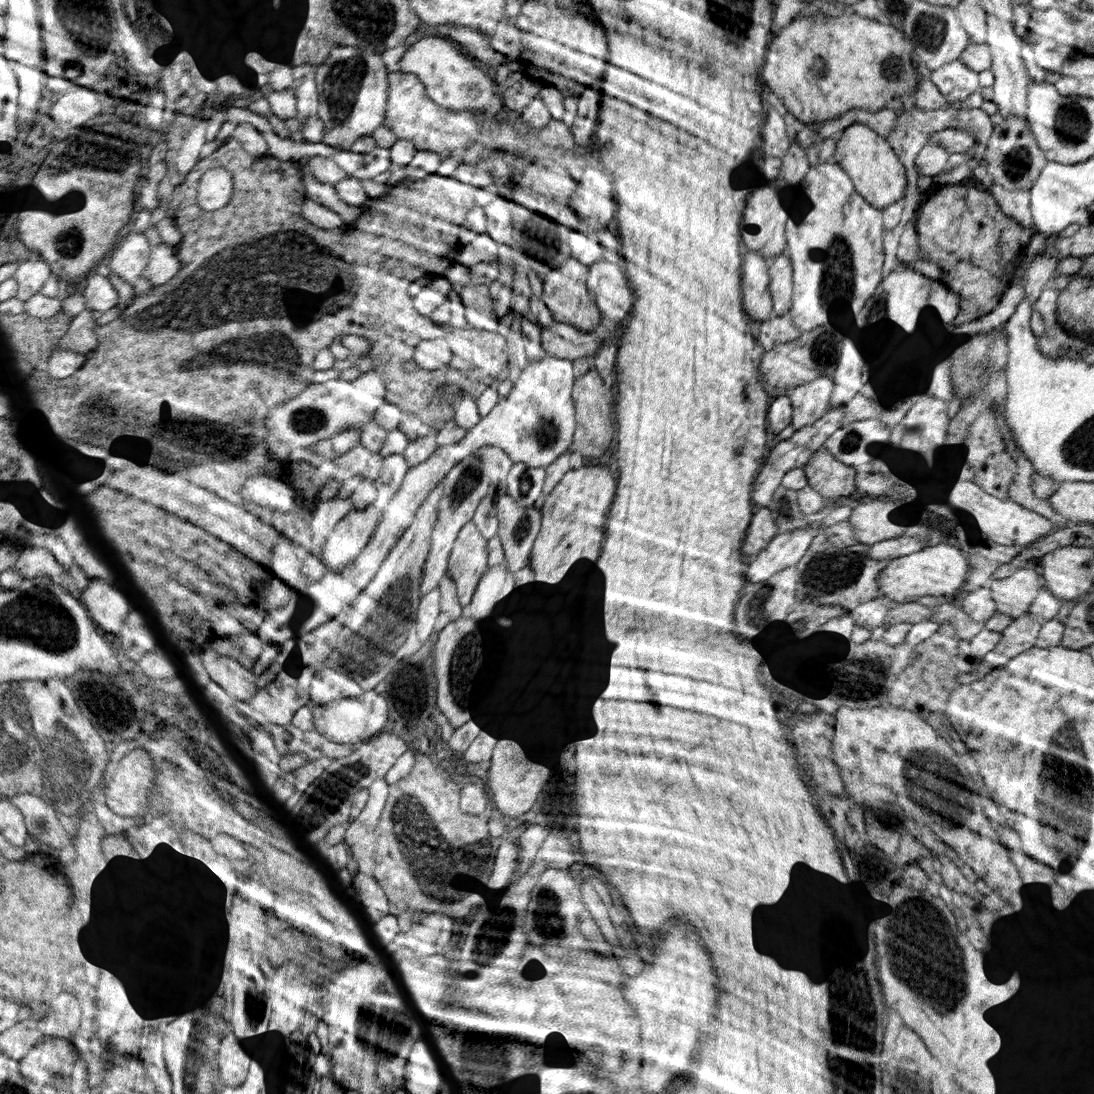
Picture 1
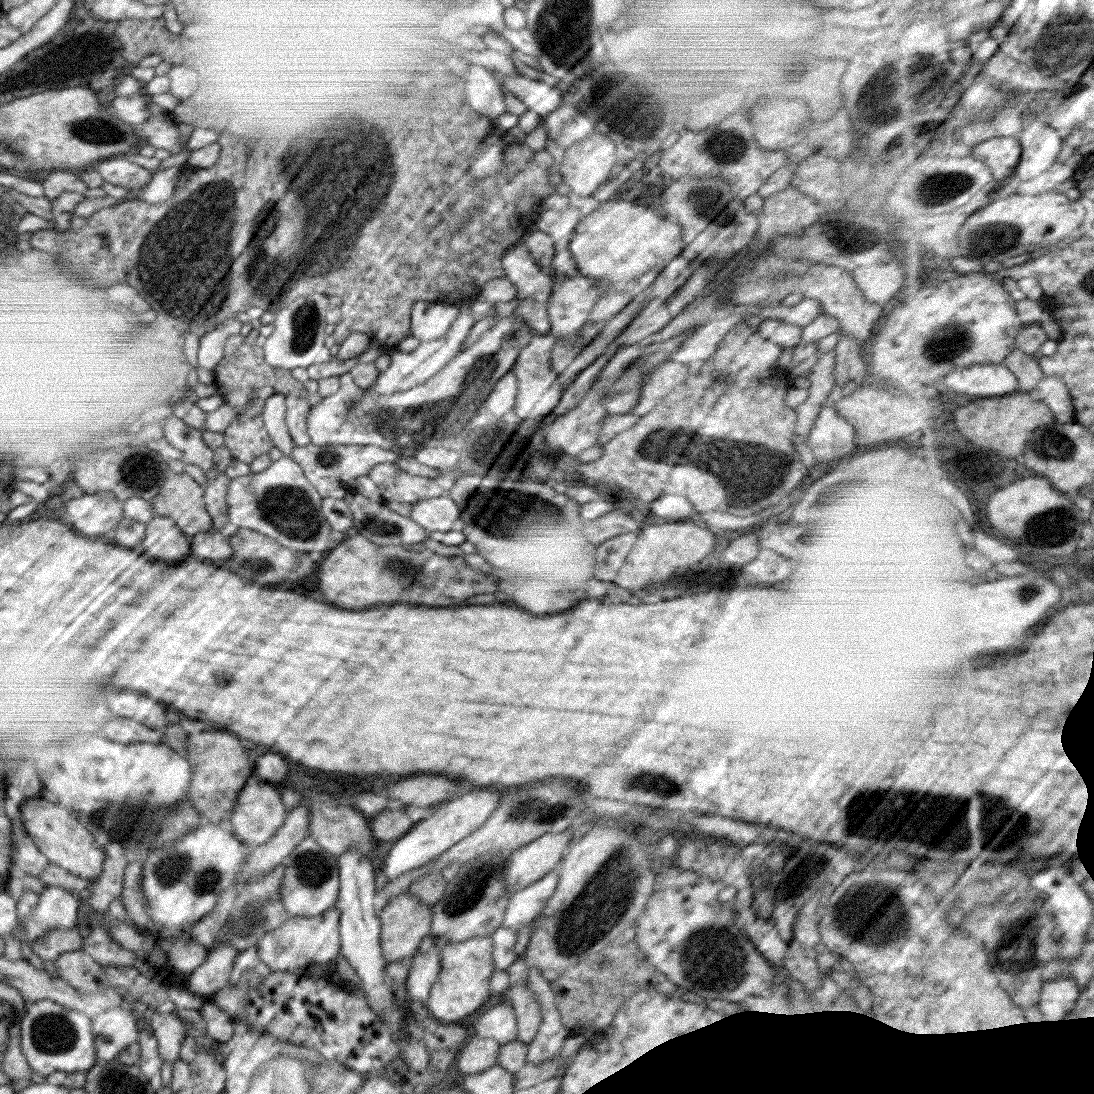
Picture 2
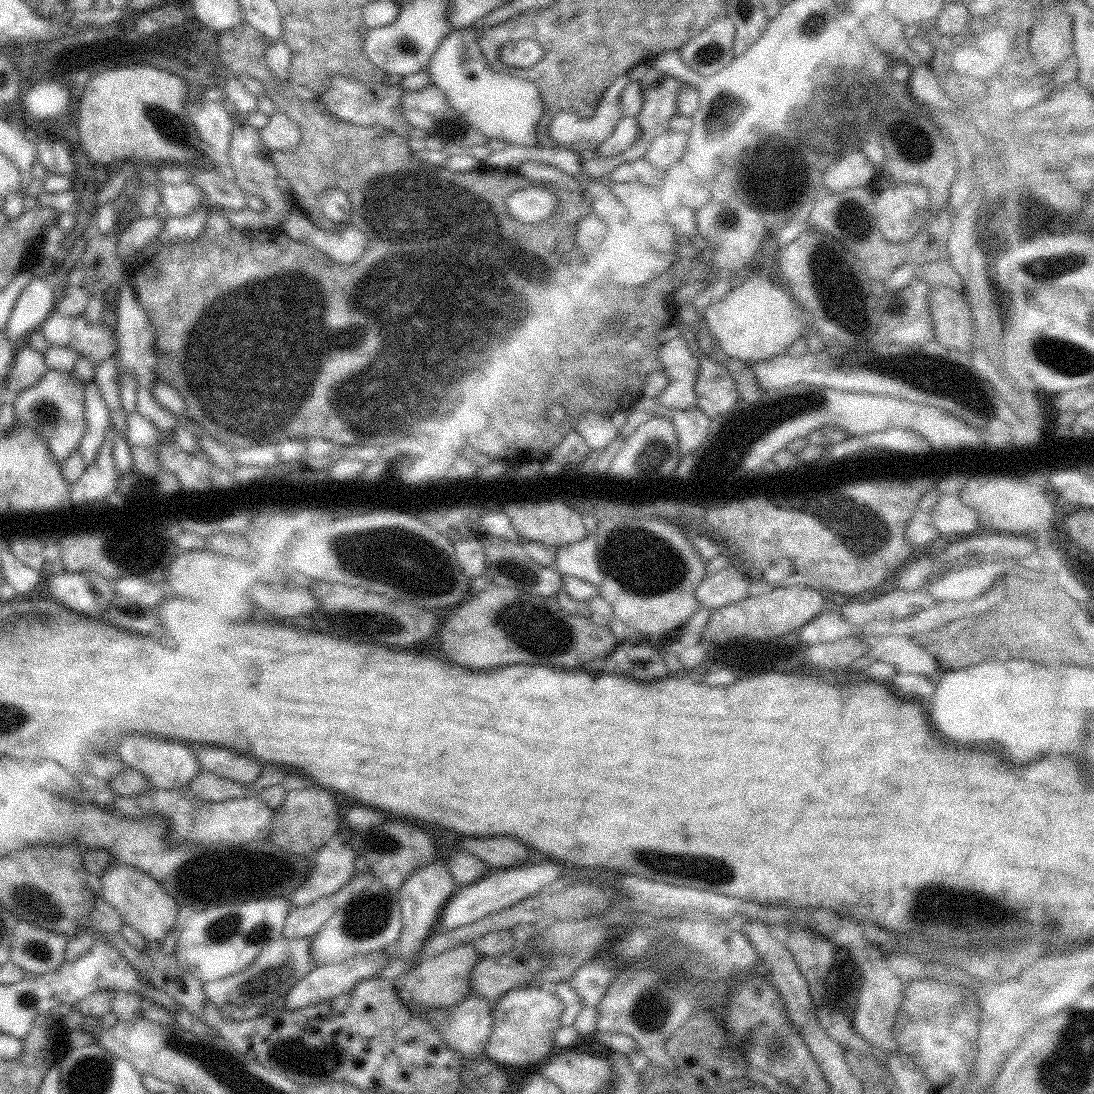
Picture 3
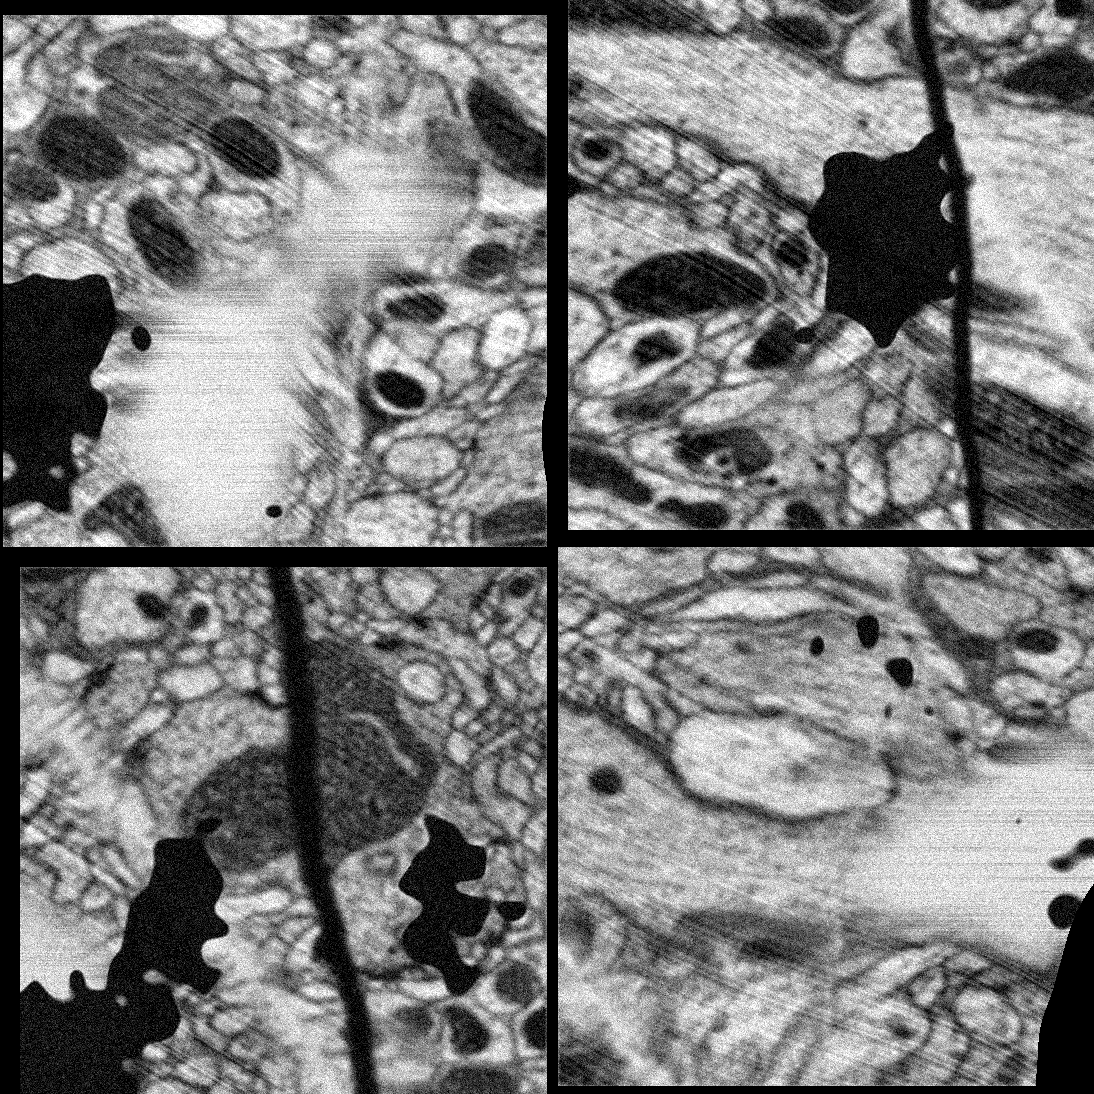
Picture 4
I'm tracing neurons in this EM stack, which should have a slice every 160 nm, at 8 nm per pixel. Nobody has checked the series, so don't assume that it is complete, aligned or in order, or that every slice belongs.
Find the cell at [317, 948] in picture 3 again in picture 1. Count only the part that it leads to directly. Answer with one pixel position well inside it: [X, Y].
[858, 443]

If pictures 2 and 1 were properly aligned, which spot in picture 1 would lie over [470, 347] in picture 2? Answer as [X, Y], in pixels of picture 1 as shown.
[312, 643]

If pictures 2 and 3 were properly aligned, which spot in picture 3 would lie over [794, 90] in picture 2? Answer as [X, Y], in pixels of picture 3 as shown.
[914, 177]

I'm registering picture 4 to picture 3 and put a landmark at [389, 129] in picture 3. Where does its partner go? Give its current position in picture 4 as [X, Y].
[315, 606]

